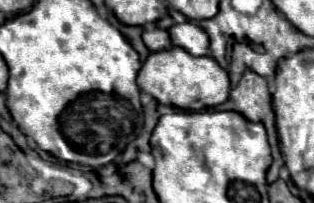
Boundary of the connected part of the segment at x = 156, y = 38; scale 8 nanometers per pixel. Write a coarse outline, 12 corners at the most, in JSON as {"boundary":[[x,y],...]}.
{"boundary":[[165,29],[145,31],[143,41],[149,51],[171,47]]}

